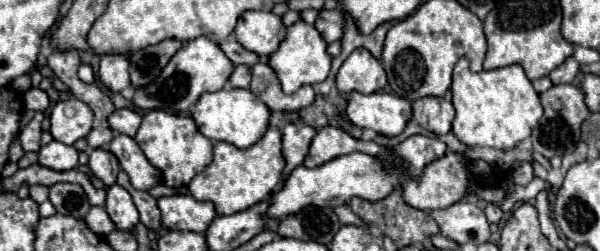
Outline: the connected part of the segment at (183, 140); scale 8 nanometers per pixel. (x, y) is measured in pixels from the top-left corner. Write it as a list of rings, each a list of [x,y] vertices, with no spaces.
[[[150,110],[142,118],[142,124],[134,136],[148,162],[162,172],[164,186],[186,186],[196,174],[200,174],[212,162],[212,142],[198,130],[190,116],[170,114],[164,110]]]

